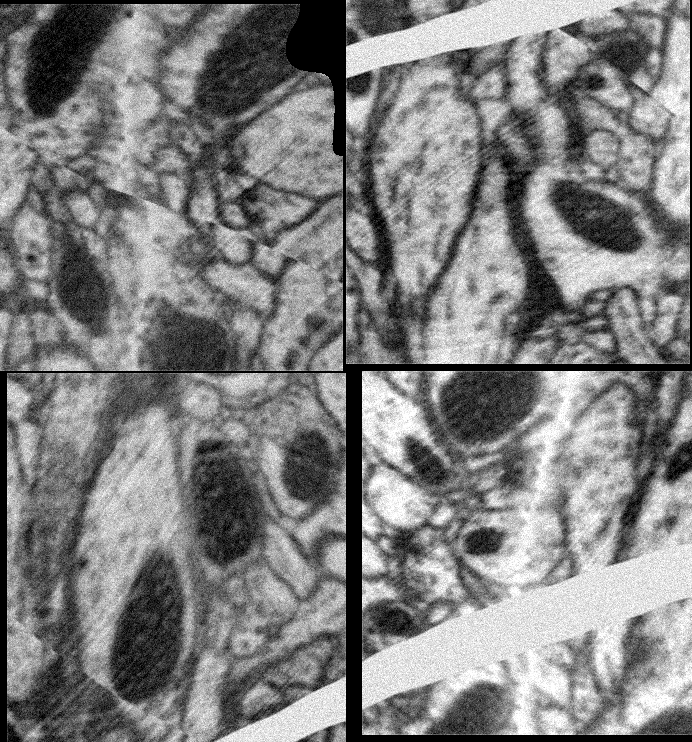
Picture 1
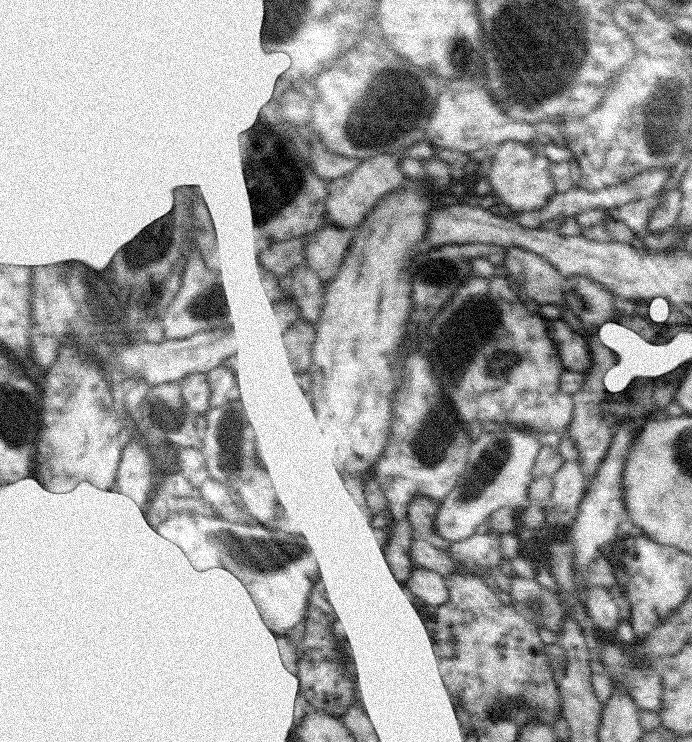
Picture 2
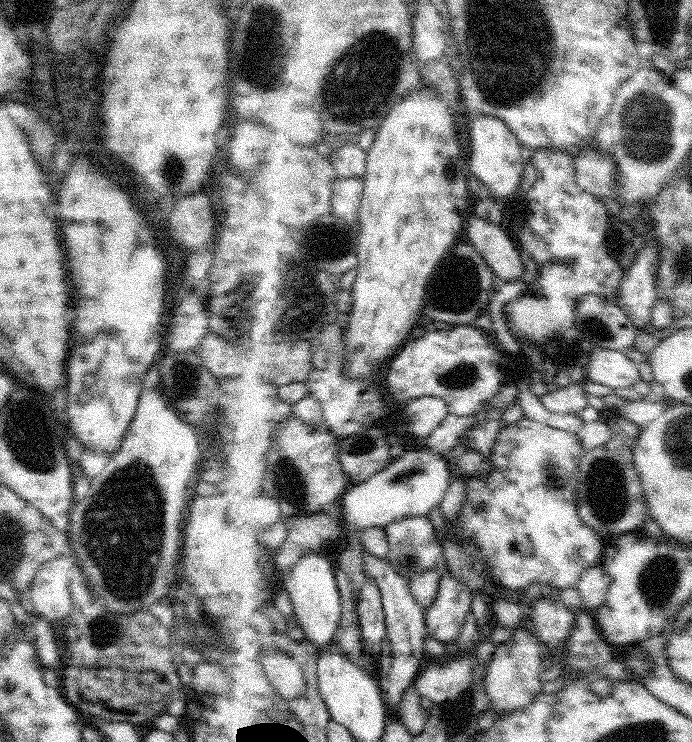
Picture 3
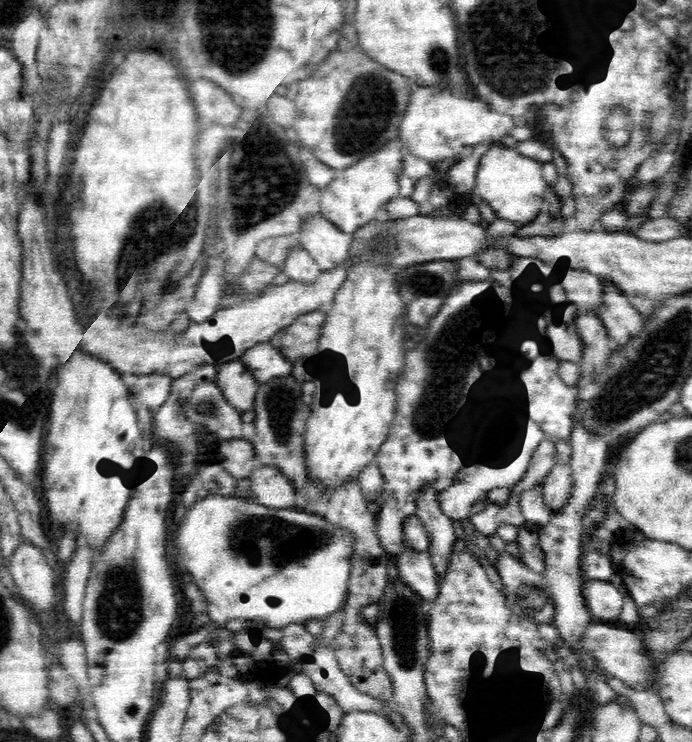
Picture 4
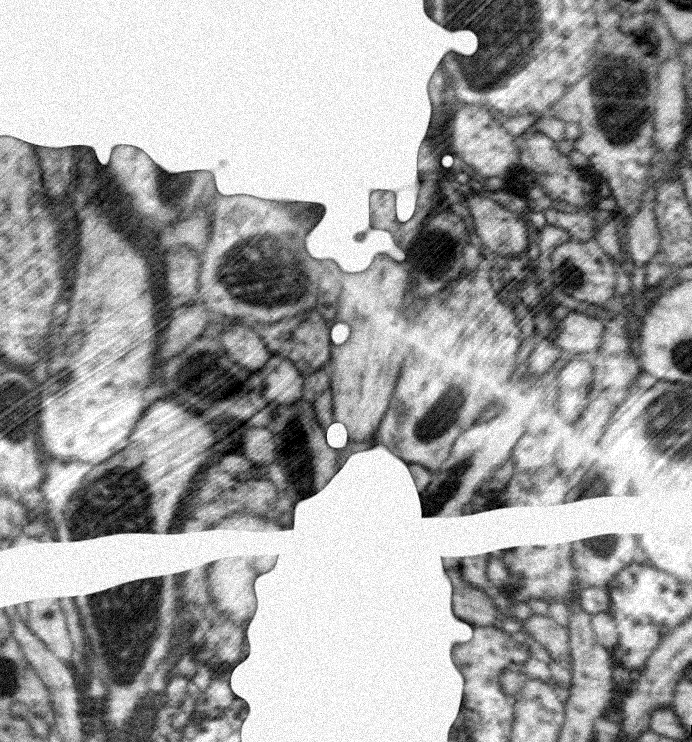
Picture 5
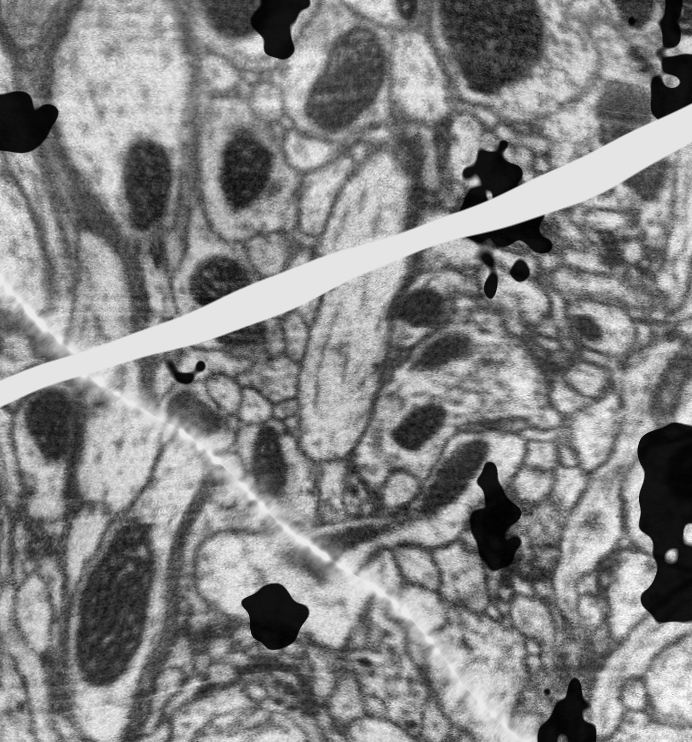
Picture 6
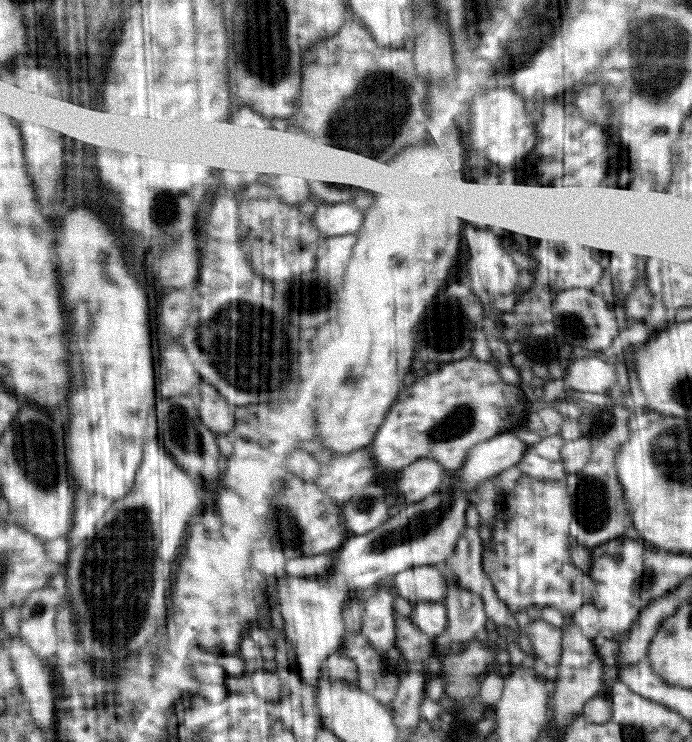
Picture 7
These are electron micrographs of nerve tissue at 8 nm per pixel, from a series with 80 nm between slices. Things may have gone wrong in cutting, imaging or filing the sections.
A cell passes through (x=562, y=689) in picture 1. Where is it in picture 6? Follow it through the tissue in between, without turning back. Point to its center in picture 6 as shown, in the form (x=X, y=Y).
(x=518, y=297)

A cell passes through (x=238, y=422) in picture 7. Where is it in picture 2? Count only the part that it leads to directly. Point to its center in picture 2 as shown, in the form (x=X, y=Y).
(x=292, y=353)

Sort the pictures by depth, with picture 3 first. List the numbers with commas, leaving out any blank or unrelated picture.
3, 7, 5, 6, 2, 4, 1

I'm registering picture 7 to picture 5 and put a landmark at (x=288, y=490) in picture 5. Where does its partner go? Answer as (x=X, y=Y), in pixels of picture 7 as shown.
(x=263, y=532)

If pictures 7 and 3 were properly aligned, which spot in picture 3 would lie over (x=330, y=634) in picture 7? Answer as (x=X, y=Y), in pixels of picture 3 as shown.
(x=331, y=613)

